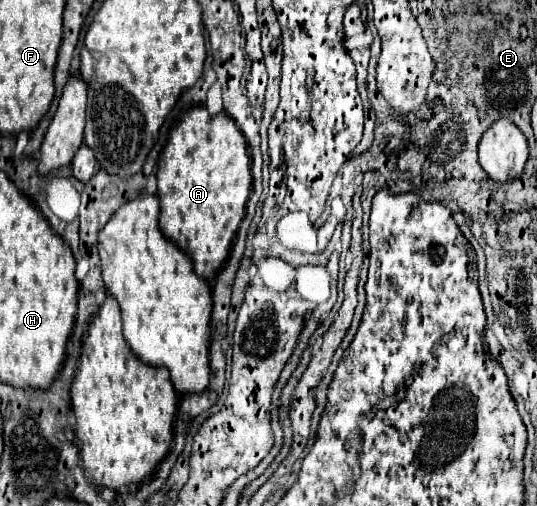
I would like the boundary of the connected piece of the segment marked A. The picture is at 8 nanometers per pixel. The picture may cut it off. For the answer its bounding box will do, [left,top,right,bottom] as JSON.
[157,106,253,276]

